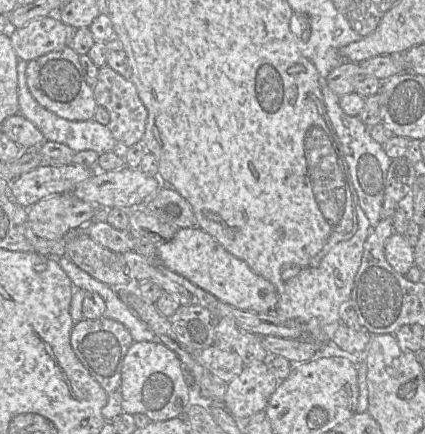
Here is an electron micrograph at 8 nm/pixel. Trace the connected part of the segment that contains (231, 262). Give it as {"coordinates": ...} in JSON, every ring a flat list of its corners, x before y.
{"coordinates":[[180,228,170,241,157,247,159,260,166,268,187,278,220,301,245,311,273,313,278,303,275,286,255,273,246,262,229,253,201,228]]}

